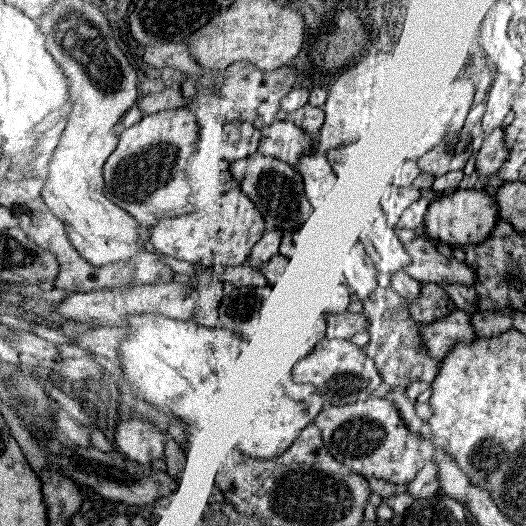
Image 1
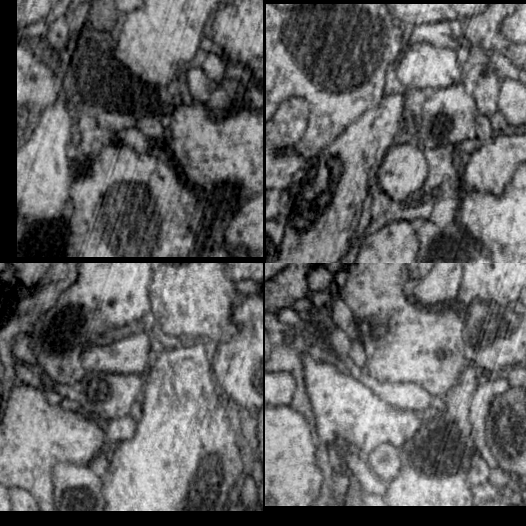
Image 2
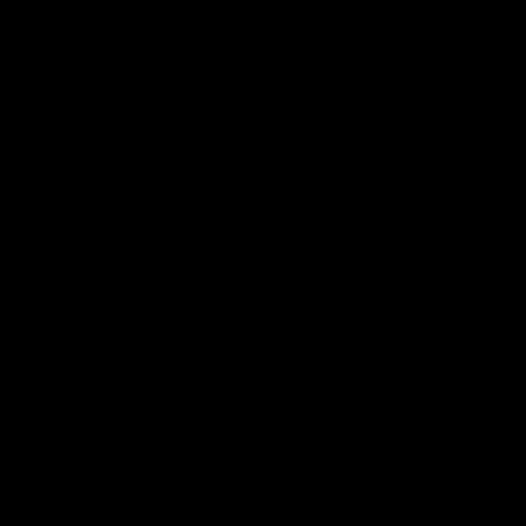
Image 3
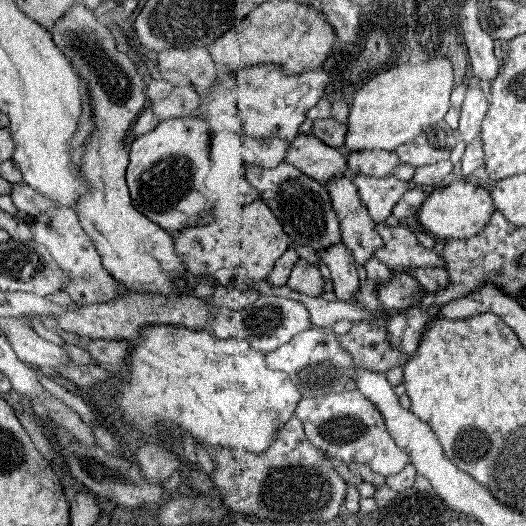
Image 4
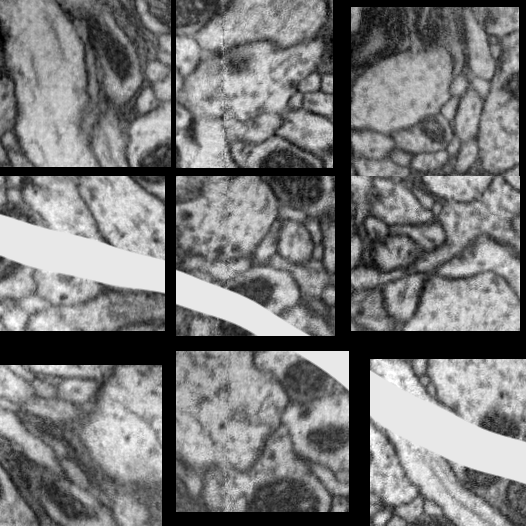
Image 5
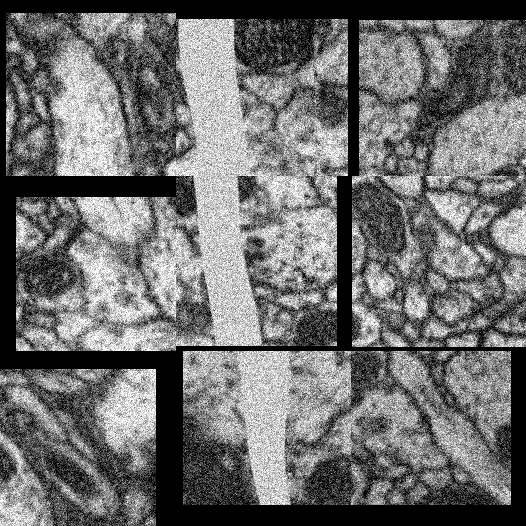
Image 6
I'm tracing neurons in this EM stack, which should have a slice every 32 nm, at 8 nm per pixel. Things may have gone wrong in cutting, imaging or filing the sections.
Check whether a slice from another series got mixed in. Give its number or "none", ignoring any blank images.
2

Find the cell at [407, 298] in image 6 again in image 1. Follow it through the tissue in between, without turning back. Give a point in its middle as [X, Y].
[362, 274]

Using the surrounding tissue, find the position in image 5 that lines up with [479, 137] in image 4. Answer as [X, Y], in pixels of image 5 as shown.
[476, 131]

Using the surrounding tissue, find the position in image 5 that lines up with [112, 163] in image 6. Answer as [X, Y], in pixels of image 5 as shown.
[74, 123]

